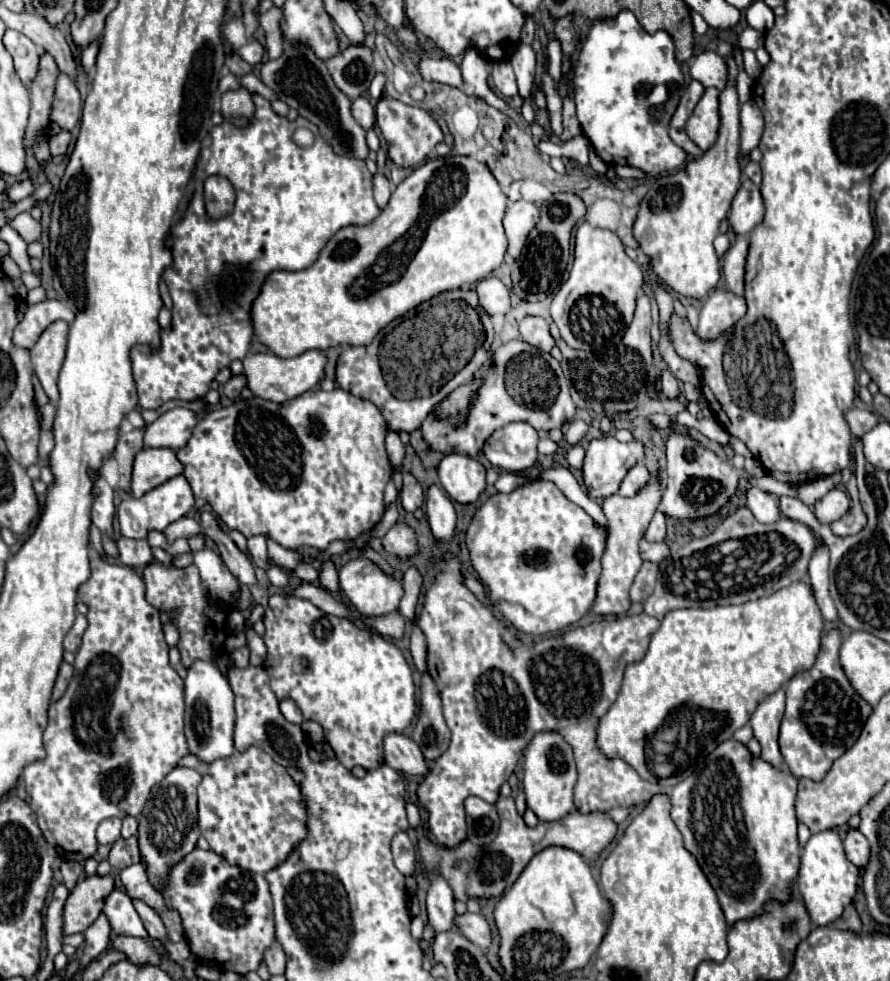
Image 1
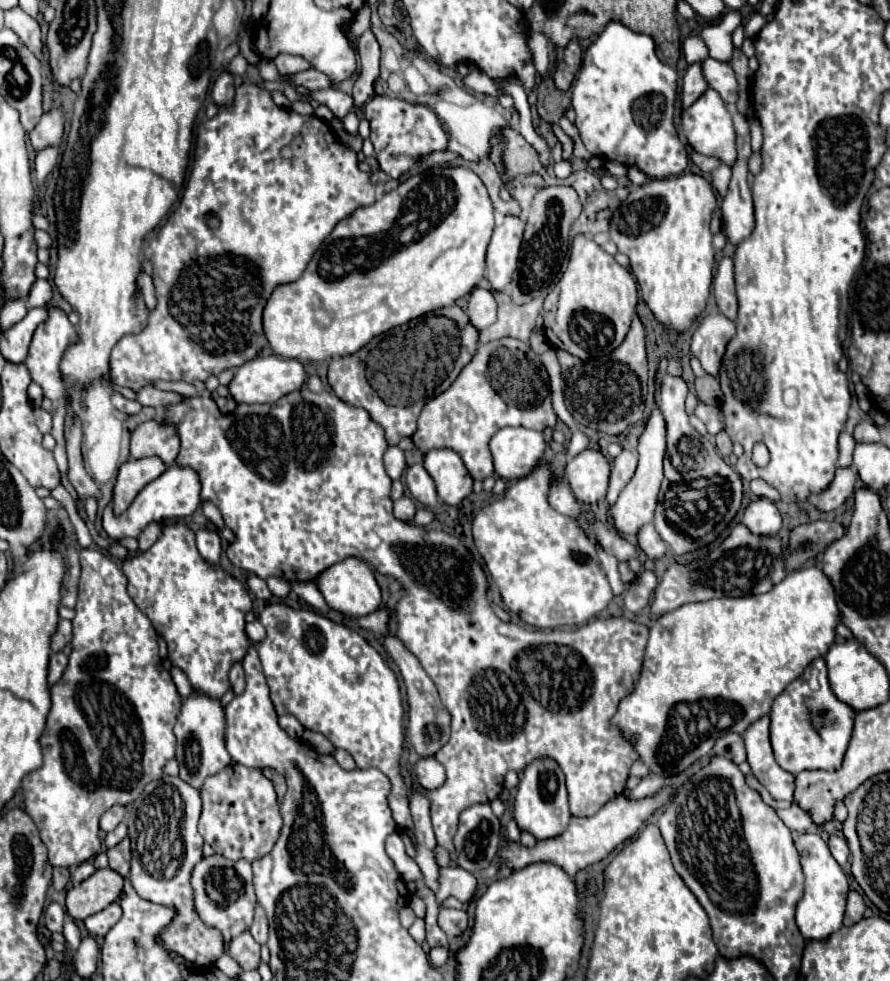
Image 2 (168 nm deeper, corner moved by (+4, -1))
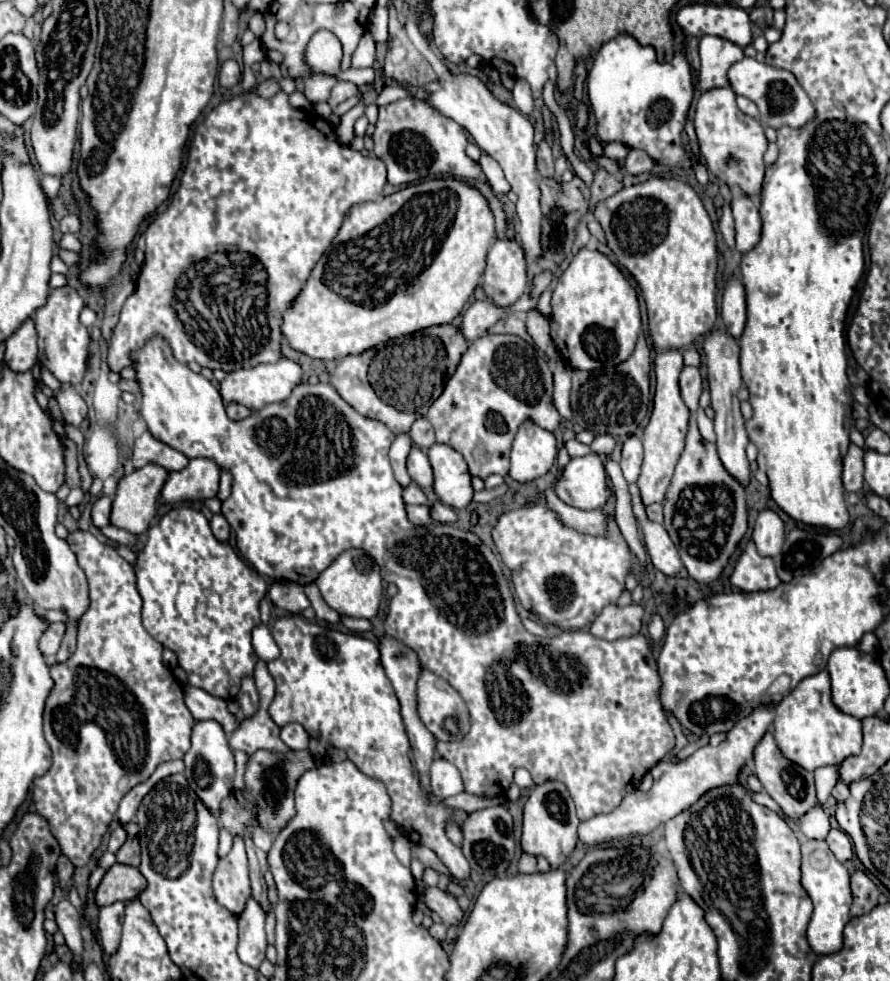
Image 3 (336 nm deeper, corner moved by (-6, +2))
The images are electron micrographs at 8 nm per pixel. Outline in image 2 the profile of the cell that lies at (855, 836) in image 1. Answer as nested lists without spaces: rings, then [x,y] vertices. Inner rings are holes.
[[[829,836],[829,852],[833,854],[833,858],[843,866],[849,860],[849,846],[845,842],[843,836]]]

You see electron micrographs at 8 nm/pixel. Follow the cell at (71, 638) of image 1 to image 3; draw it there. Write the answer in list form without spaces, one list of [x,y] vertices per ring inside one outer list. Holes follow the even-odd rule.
[[[51,623],[49,629],[43,633],[41,641],[39,641],[39,649],[41,653],[51,661],[55,657],[55,653],[61,647],[61,639],[65,635],[65,623]]]

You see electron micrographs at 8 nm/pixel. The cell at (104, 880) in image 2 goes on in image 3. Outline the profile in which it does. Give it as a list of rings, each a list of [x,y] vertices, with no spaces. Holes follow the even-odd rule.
[[[115,863],[101,879],[95,891],[95,905],[105,907],[115,901],[131,901],[145,889],[145,877],[139,869]]]

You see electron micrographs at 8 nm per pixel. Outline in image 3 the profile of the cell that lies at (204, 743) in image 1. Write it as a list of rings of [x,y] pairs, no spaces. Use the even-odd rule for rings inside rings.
[[[197,721],[193,725],[191,733],[191,749],[183,757],[185,761],[185,777],[189,781],[189,787],[199,795],[199,799],[213,811],[219,811],[221,799],[227,797],[233,789],[233,777],[235,777],[235,759],[233,751],[227,743],[225,731],[221,723],[217,721]]]

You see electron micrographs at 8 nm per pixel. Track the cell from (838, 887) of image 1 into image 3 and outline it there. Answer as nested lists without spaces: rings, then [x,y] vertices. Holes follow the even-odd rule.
[[[815,839],[803,841],[801,843],[801,853],[803,853],[801,883],[807,889],[813,905],[815,905],[815,911],[813,911],[809,927],[807,927],[809,945],[813,947],[813,951],[817,955],[835,953],[843,947],[843,929],[845,929],[847,921],[851,919],[849,917],[849,907],[851,907],[851,901],[853,901],[851,889],[849,889],[851,873],[843,863],[839,863],[835,859],[835,855],[831,855],[831,849],[827,847],[825,841],[815,841]]]

